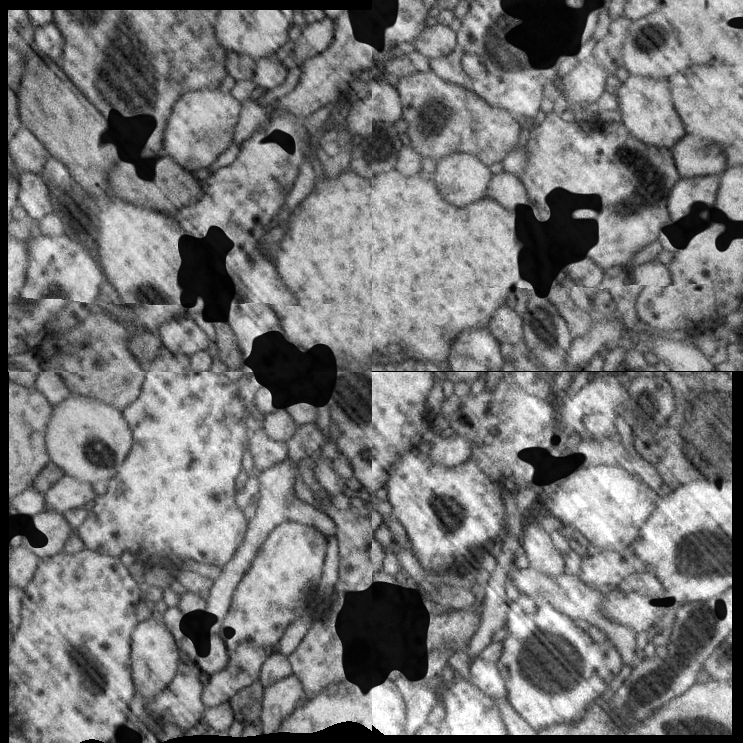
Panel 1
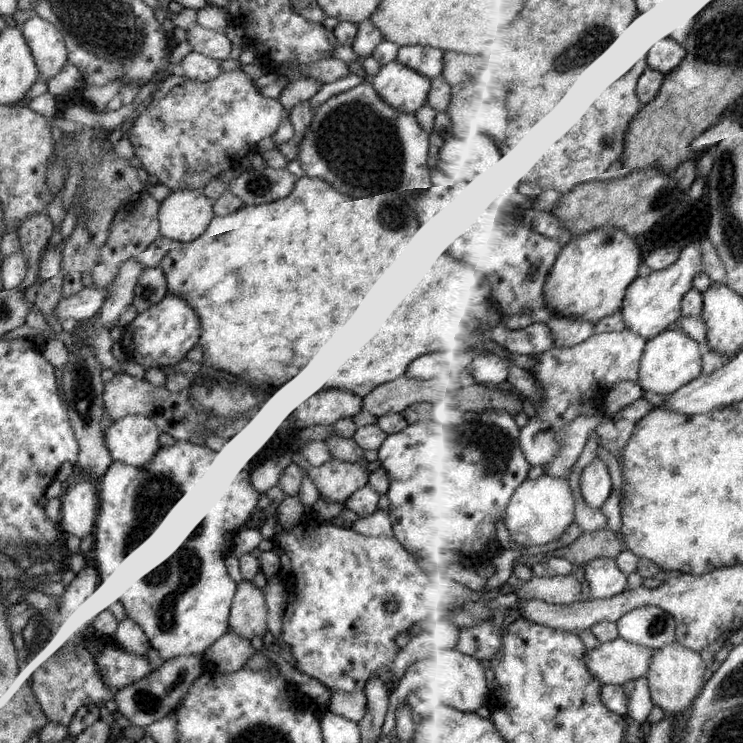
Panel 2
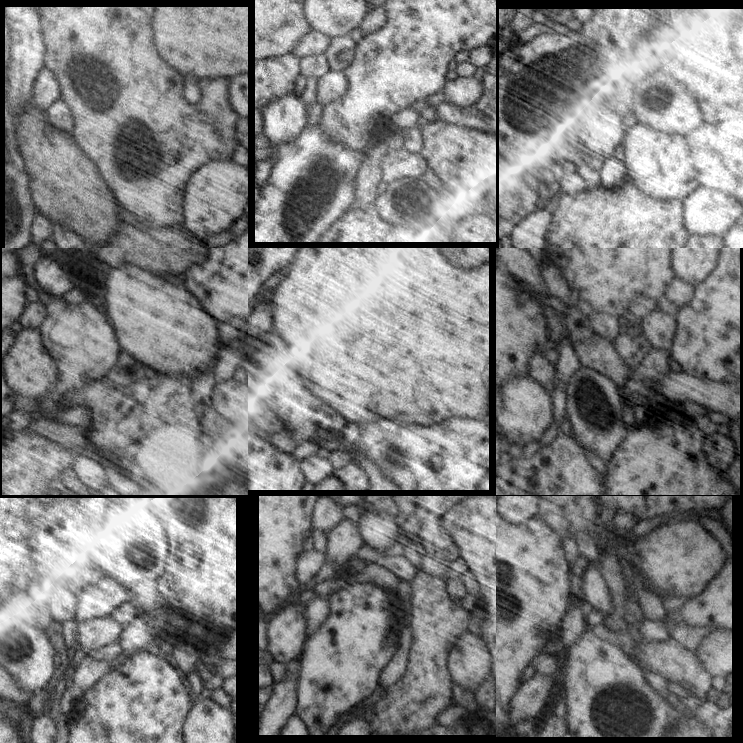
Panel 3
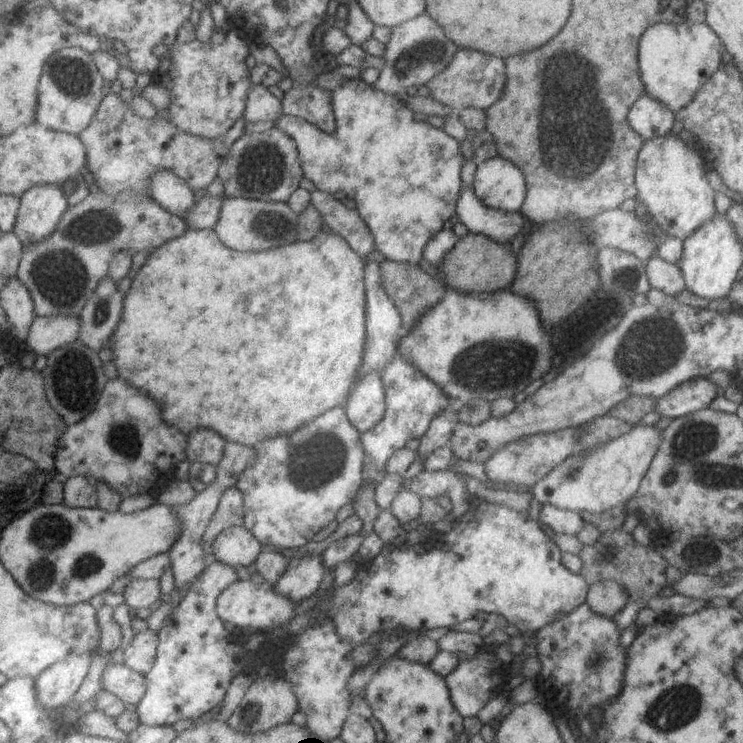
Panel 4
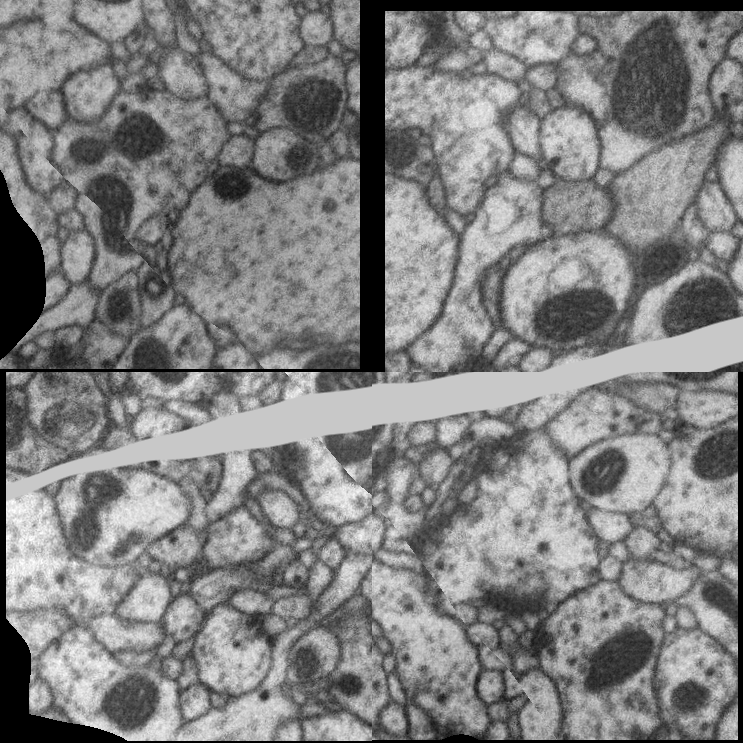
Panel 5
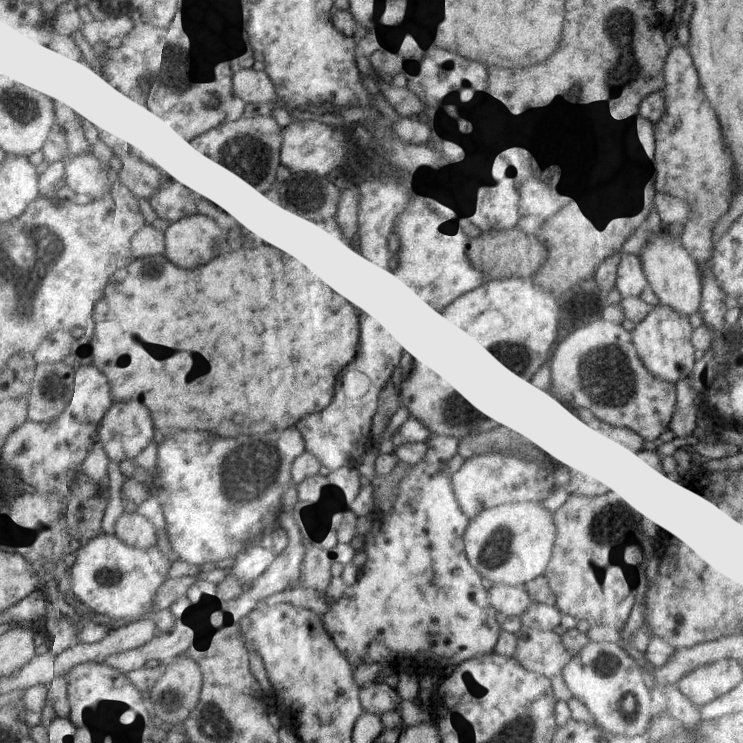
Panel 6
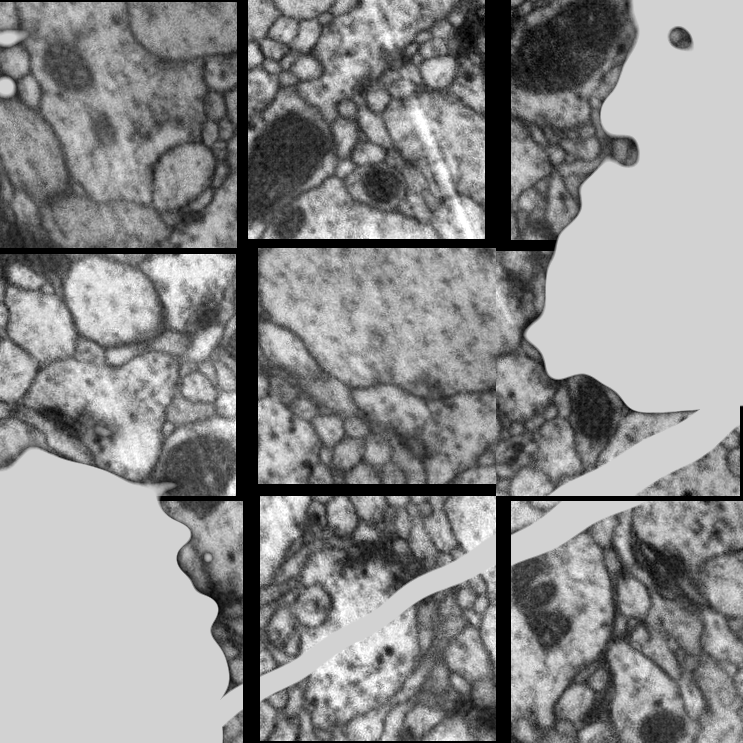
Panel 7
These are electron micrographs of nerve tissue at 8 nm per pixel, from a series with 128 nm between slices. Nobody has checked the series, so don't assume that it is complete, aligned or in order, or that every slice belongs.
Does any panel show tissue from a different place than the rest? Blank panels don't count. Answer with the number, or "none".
none

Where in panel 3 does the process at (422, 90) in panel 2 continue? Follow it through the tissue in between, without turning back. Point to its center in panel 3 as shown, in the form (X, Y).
(284, 120)

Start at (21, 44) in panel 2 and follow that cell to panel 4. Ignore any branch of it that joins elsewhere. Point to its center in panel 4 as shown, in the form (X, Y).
(41, 208)

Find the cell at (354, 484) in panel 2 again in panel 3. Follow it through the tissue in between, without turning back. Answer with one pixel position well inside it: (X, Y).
(379, 529)

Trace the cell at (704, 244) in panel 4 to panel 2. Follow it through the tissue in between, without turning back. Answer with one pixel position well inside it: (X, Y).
(670, 359)

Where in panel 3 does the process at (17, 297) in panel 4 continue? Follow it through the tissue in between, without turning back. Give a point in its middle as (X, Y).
(659, 328)

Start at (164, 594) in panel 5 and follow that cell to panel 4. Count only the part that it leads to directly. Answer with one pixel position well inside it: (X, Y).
(55, 686)

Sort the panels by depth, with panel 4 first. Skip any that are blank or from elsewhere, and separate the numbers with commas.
4, 5, 6, 1, 3, 7, 2

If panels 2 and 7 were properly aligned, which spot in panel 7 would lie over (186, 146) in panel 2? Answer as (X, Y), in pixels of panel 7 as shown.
(462, 156)

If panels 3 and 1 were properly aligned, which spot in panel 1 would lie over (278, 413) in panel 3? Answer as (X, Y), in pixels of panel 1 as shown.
(244, 348)

